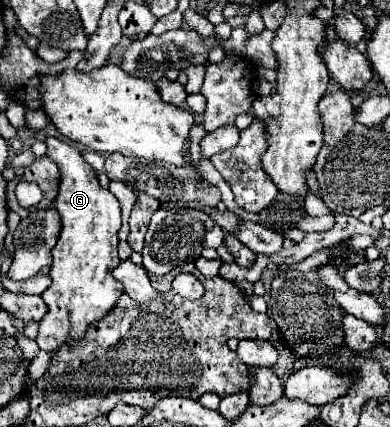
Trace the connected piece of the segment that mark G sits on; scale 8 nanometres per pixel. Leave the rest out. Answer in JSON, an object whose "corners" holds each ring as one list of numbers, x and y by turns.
{"corners":[[46,136,44,144,48,146,46,156,54,160,60,170,58,196,54,198,52,208,60,214,62,230,56,246,52,248,52,284,42,294,48,312,40,320,36,342,40,350,56,352,56,348,66,340,82,338,88,324,106,316,124,292,122,284,112,278,112,268,120,262,116,238,116,232,120,230,120,204,108,188,100,186,96,170,84,160,78,148,54,136]]}

